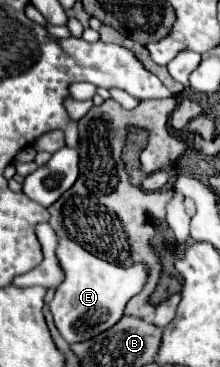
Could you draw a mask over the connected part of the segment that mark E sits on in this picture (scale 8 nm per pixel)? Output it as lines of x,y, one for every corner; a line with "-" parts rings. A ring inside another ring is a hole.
59,241
55,251
59,265
65,273
63,283
57,287
57,293
53,301
49,303
49,309
53,313
55,325
61,333
61,337
67,343
79,343
87,341
91,337
97,337
99,333
111,329
121,317
127,301
137,295
145,281
147,281
147,267
145,265
133,265
129,269
117,267
113,263
107,263
91,253
87,253
81,245
73,241

